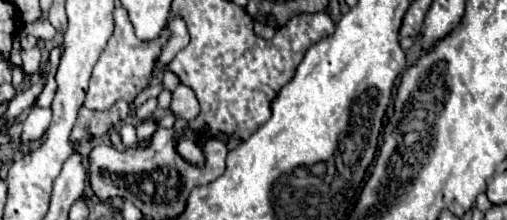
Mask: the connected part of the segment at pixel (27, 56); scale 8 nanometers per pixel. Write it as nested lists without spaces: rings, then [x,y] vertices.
[[[38,48],[22,50],[22,62],[24,62],[24,70],[26,70],[28,74],[38,72],[38,66],[40,66],[40,50],[38,50]]]

